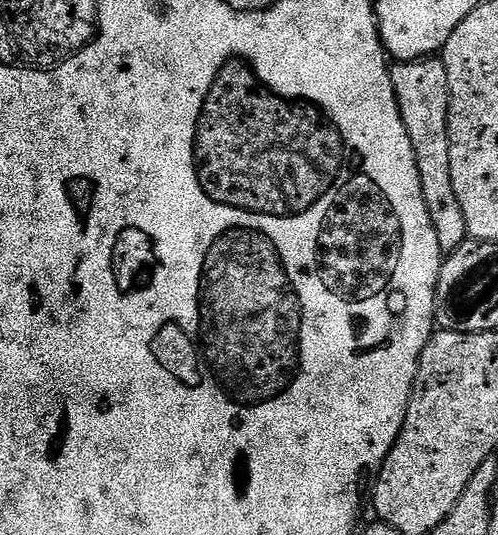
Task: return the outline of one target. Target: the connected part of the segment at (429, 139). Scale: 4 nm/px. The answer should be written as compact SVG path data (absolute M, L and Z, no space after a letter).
M439 56L395 62L391 66L391 83L405 132L409 132L409 144L413 144L413 156L417 156L421 192L425 196L425 208L429 208L429 220L433 220L433 232L437 232L437 244L441 244L444 255L449 255L461 248L469 238L465 212L461 212L461 200L457 200L457 192L453 192L453 168L449 168L449 72L445 72L445 64Z

